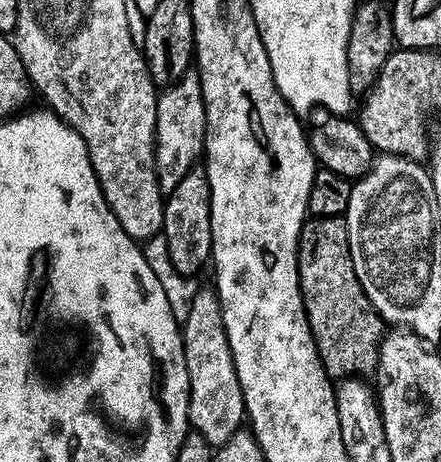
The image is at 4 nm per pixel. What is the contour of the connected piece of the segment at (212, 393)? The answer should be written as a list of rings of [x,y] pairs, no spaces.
[[[210,286],[201,288],[192,297],[191,304],[187,307],[187,320],[184,318],[181,323],[181,334],[191,386],[187,410],[190,426],[198,434],[205,436],[208,443],[223,444],[235,431],[240,430],[242,423],[239,422],[244,422],[245,408],[243,390],[225,333],[219,296]]]

